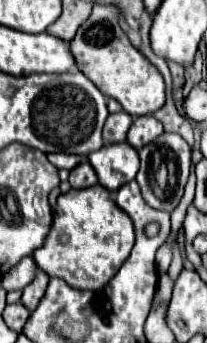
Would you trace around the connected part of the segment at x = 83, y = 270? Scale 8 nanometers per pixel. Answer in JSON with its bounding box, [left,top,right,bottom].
[32,185,134,291]

